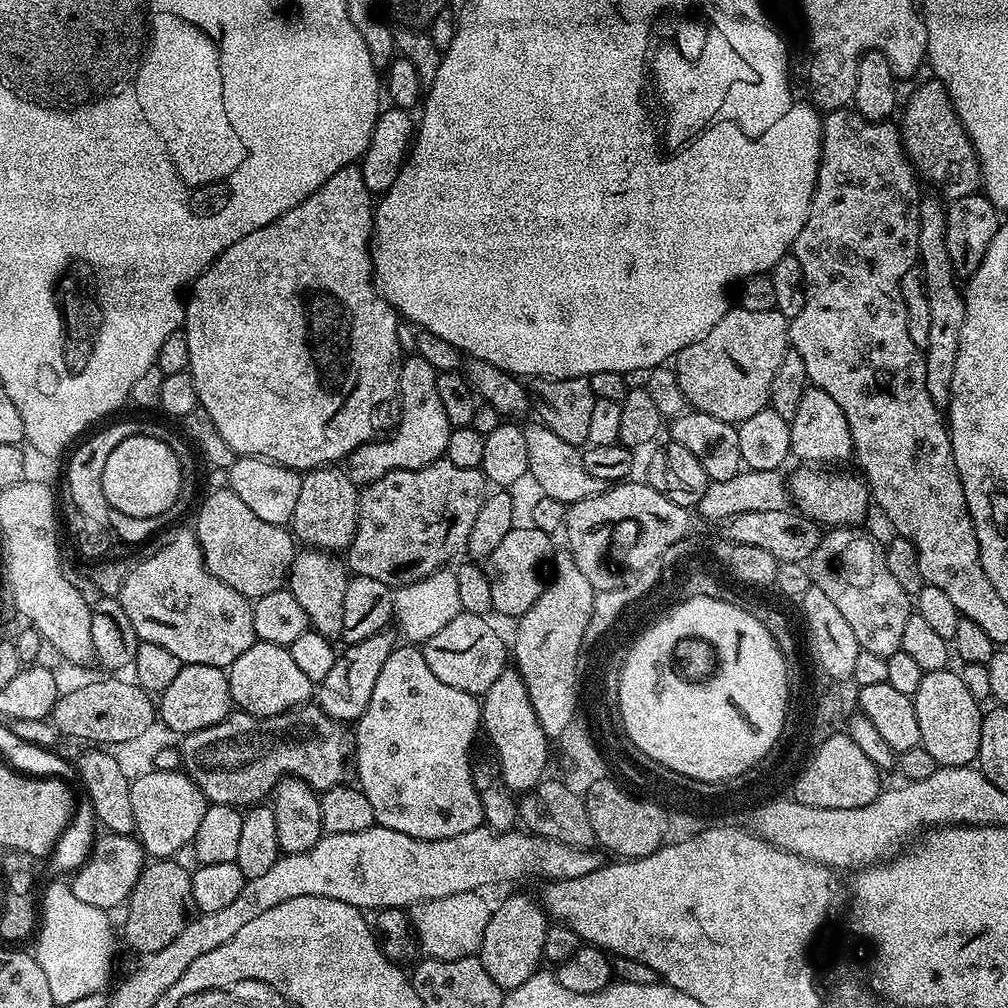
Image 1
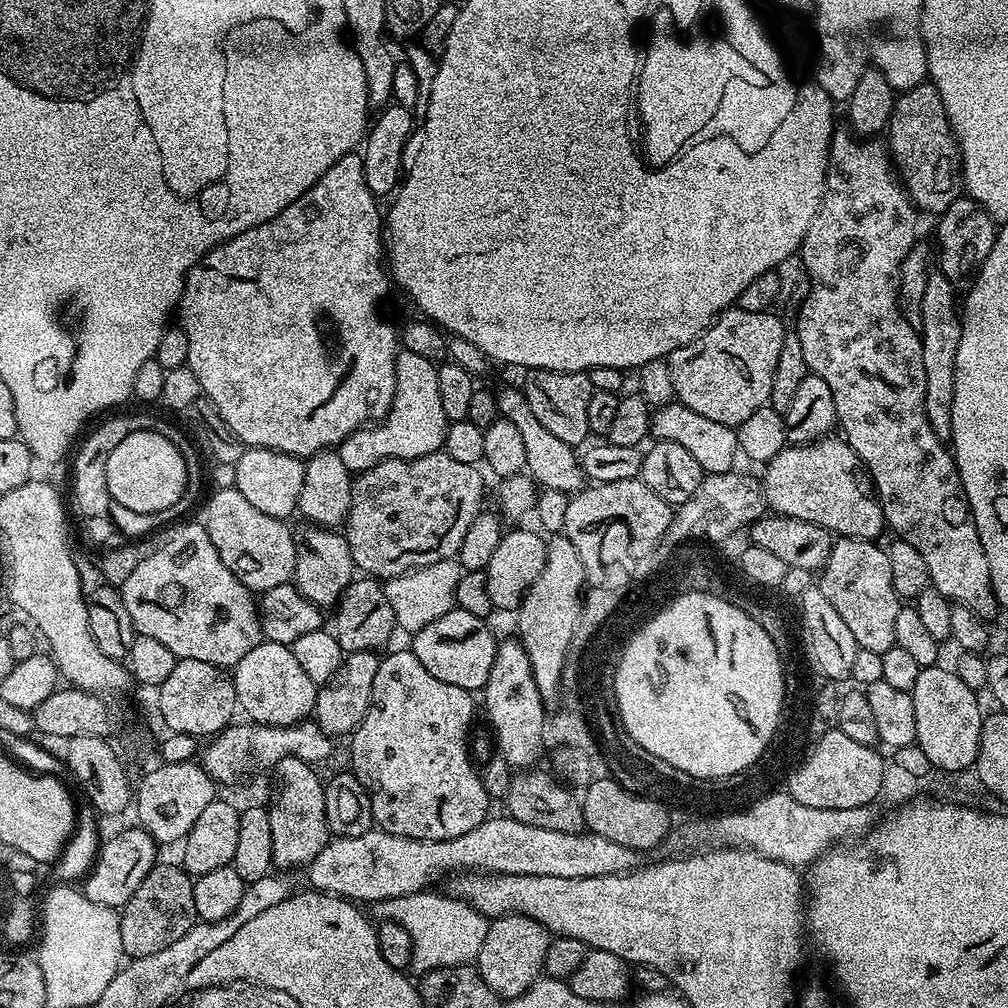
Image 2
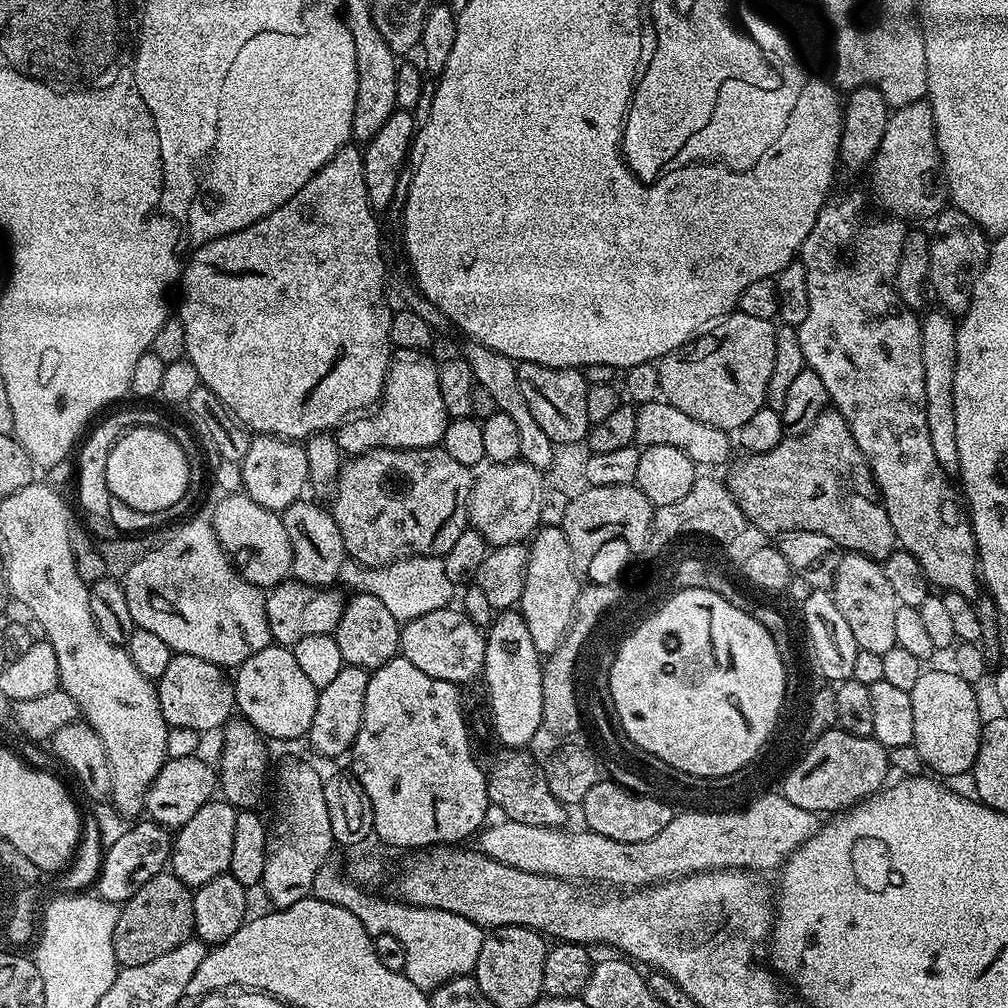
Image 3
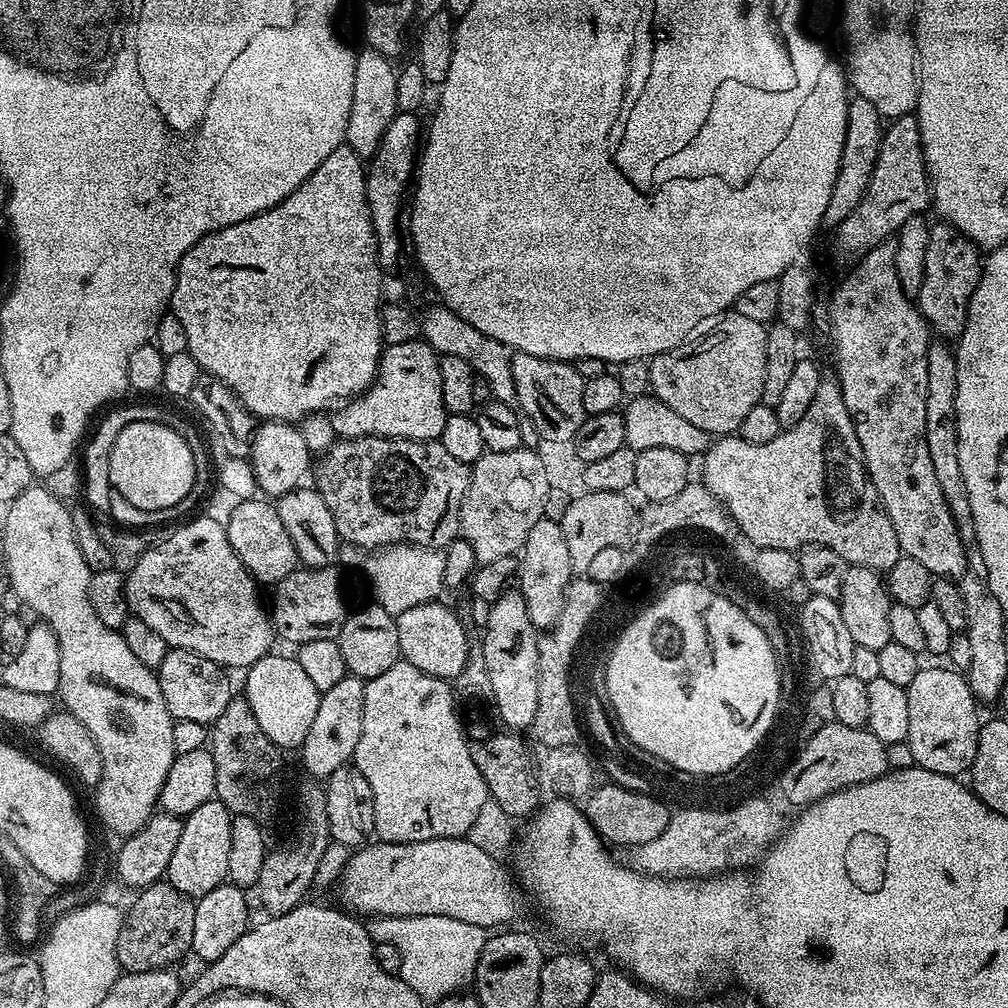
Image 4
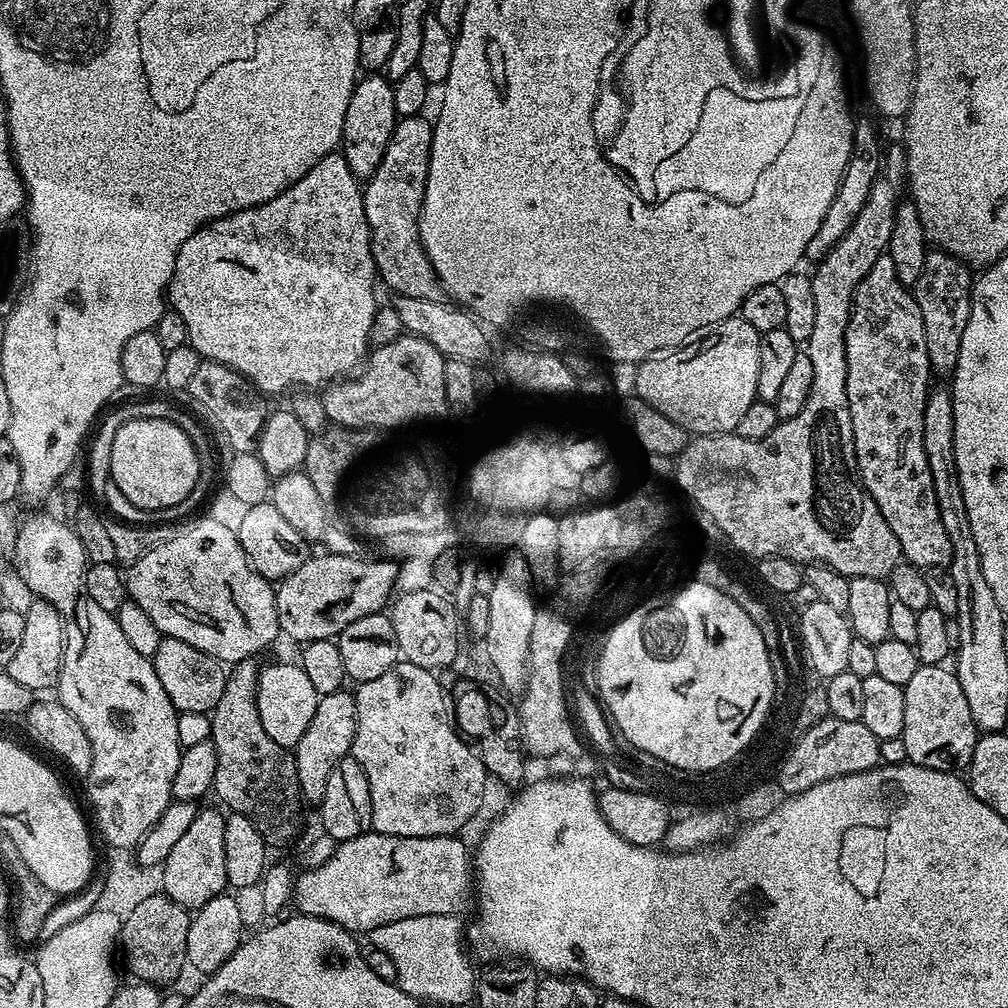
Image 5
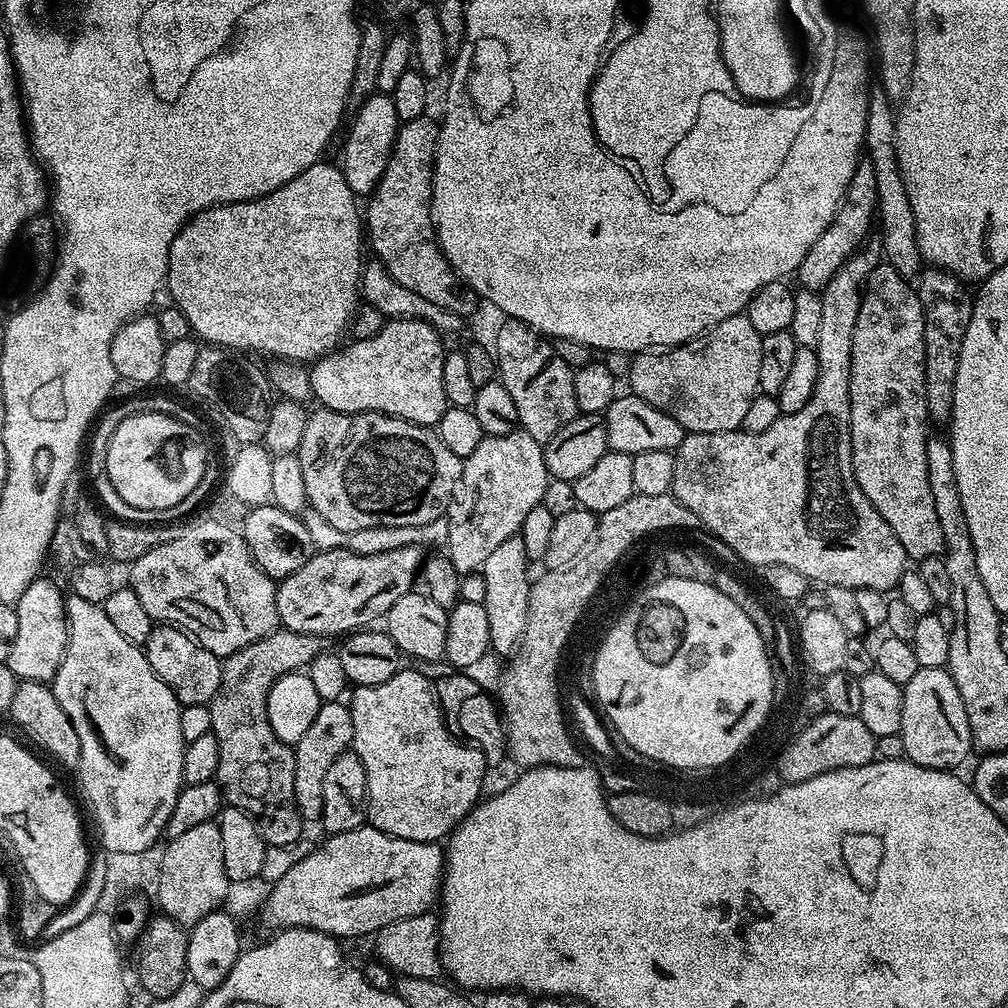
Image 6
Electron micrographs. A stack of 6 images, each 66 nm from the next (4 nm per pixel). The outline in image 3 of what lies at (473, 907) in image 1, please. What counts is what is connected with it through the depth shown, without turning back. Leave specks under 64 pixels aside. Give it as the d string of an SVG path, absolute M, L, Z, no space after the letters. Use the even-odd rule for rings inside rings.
M328 859L324 865L324 878L317 879L312 892L313 899L330 901L342 906L350 914L359 919L366 932L373 938L382 934L391 934L406 950L406 966L403 974L414 986L431 992L454 977L469 975L477 964L478 952L485 938L485 931L476 923L461 915L449 911L438 910L436 907L418 907L393 898L388 900L372 894L364 894L349 881L341 882L340 868Z

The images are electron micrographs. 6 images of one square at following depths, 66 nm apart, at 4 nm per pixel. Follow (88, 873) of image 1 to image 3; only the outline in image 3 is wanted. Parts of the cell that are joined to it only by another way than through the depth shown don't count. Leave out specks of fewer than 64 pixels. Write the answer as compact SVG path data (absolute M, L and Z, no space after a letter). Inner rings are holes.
M147 818L136 823L140 822L141 824L126 829L112 845L109 843L103 853L103 864L98 879L98 895L117 906L129 900L138 889L146 886L146 882L150 882L150 878L165 871L170 864L173 833Z

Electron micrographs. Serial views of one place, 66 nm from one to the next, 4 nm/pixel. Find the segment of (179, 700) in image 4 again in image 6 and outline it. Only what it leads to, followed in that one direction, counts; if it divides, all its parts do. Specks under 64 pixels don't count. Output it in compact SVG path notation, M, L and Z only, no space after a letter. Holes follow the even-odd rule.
M157 623L142 647L154 674L158 674L158 678L162 678L162 682L170 686L172 693L180 699L181 705L211 704L222 682L221 657L206 650L193 636L174 624Z

